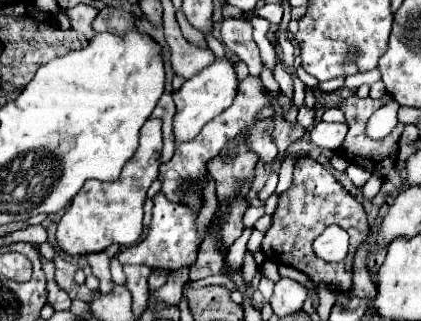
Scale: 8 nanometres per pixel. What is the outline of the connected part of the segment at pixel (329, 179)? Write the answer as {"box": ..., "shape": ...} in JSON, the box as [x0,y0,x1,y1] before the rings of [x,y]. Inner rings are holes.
{"box":[263,156,369,304],"shape":[[[303,156],[295,162],[293,168],[293,184],[279,194],[279,204],[273,214],[273,226],[267,230],[263,238],[263,254],[269,260],[277,264],[287,264],[297,268],[299,272],[305,272],[315,284],[325,284],[331,286],[335,292],[335,298],[339,304],[347,304],[351,300],[351,266],[353,266],[353,254],[361,242],[365,242],[369,236],[369,224],[367,224],[367,214],[363,204],[349,194],[343,184],[329,174],[319,162],[311,160],[309,156]],[[329,224],[339,224],[349,236],[349,256],[343,262],[323,262],[321,258],[315,256],[311,244],[313,240],[329,226]]]}

